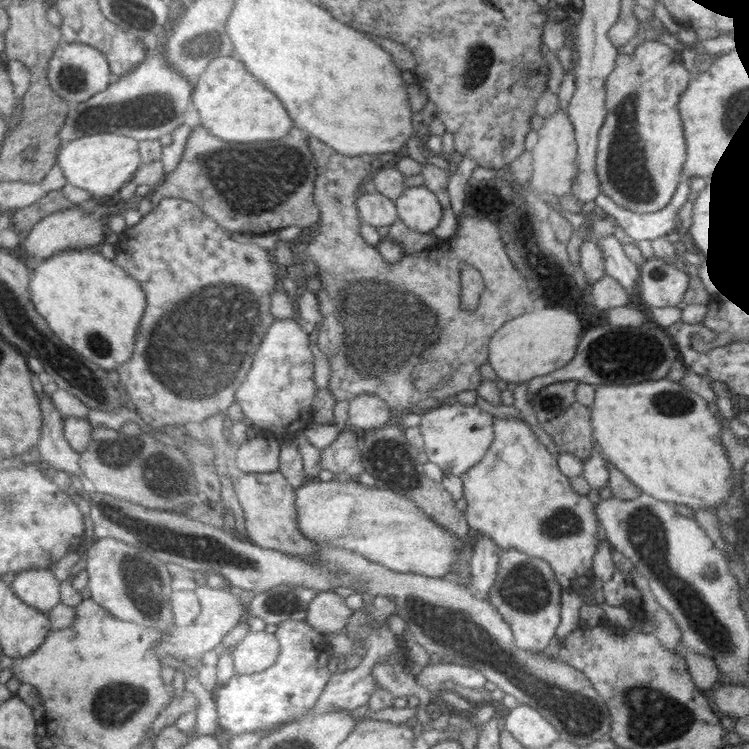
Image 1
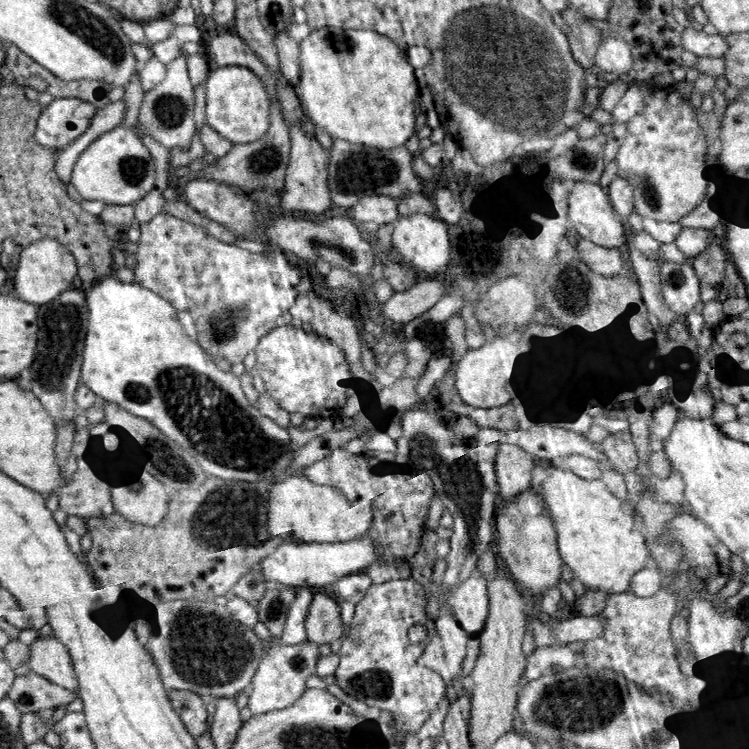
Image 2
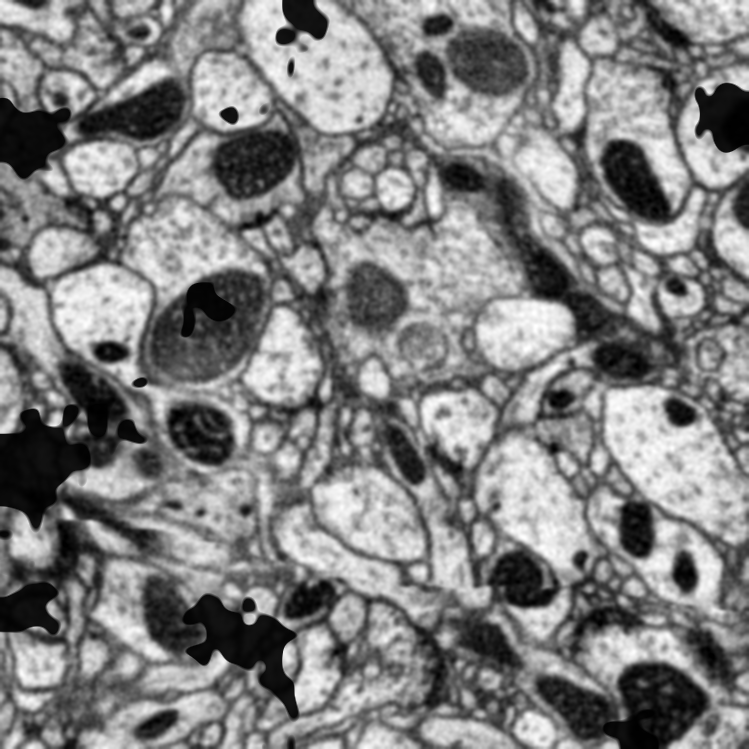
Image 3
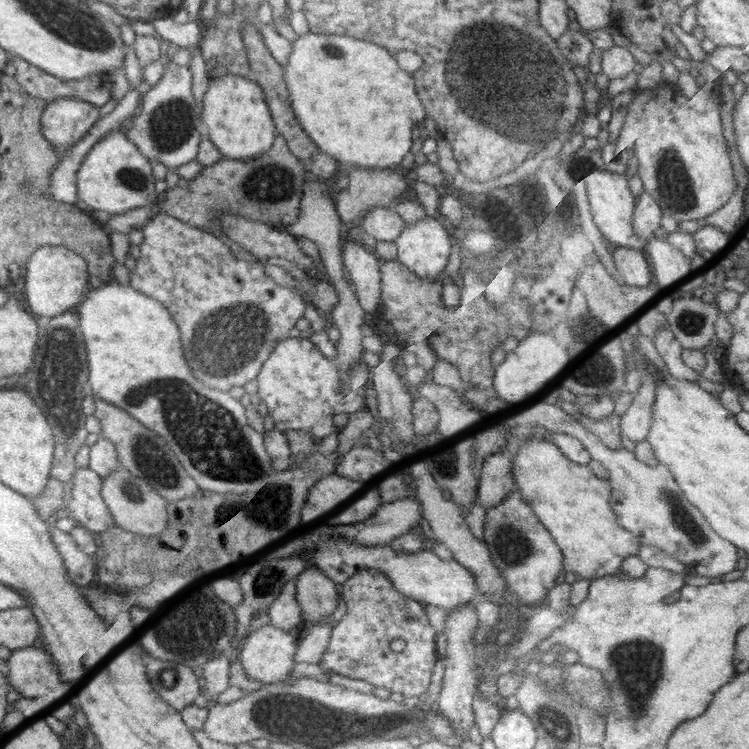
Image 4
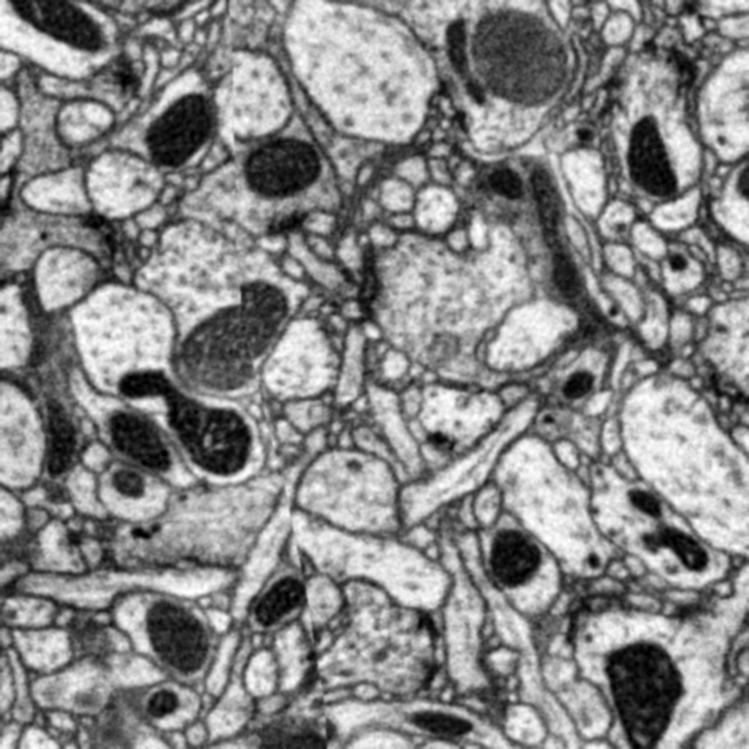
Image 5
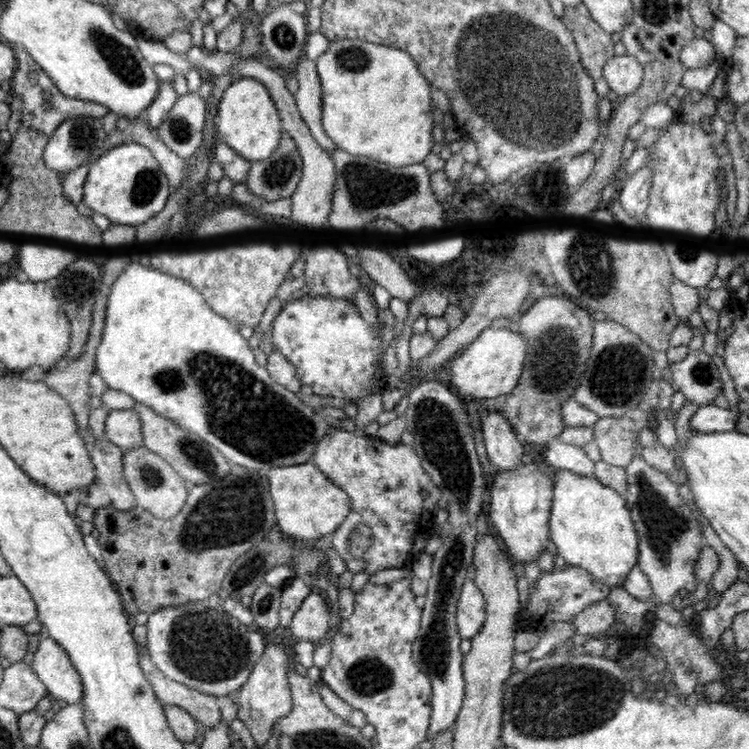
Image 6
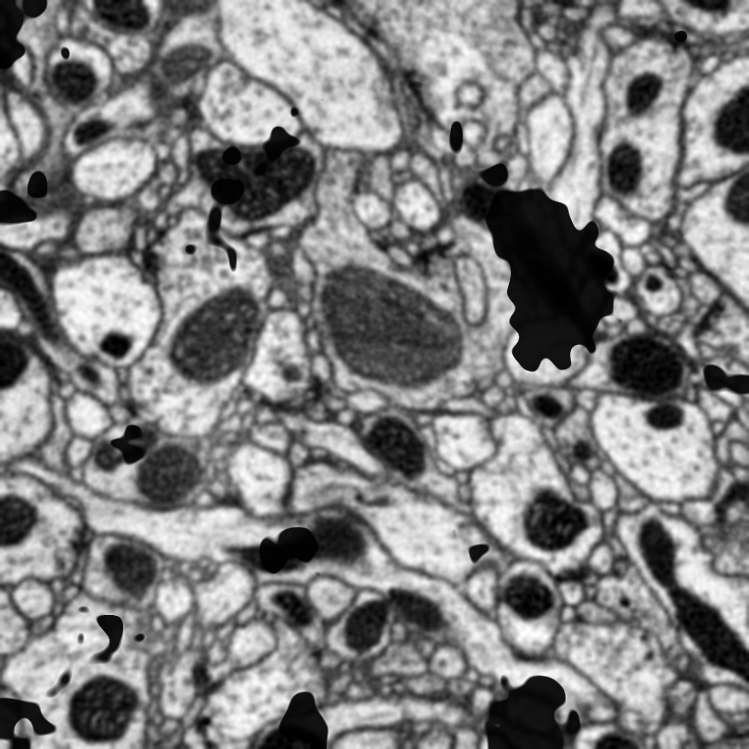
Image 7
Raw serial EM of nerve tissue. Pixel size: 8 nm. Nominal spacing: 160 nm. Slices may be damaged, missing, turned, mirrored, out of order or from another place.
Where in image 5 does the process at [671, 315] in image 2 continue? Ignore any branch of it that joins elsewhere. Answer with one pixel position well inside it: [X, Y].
[644, 235]

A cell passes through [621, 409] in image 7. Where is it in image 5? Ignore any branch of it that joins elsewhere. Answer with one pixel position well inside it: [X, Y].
[671, 439]

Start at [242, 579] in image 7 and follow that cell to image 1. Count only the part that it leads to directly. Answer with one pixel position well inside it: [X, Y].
[221, 609]

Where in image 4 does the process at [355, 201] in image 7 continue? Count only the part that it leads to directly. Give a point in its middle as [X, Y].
[384, 225]

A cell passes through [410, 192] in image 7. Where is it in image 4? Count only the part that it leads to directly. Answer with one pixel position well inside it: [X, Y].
[424, 248]

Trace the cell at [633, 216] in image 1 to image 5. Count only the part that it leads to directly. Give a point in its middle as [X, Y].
[672, 216]

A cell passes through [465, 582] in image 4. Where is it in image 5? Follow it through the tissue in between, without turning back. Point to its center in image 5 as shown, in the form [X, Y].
[413, 580]

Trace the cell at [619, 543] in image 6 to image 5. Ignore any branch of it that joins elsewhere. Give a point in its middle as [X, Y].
[546, 500]

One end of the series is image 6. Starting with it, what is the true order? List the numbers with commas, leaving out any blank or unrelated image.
6, 2, 4, 5, 3, 1, 7

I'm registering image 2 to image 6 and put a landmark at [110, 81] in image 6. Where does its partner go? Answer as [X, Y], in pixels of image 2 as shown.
[101, 72]

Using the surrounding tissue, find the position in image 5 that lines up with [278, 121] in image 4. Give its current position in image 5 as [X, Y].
[294, 92]

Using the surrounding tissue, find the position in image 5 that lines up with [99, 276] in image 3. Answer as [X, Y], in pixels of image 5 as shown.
[112, 297]

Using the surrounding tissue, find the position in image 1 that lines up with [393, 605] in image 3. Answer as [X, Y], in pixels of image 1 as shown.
[373, 607]

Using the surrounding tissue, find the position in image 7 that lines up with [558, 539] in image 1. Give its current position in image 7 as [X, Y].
[564, 541]

